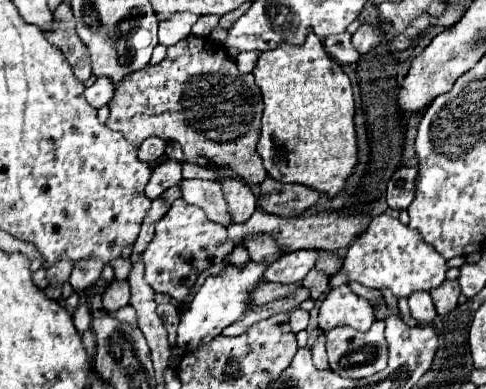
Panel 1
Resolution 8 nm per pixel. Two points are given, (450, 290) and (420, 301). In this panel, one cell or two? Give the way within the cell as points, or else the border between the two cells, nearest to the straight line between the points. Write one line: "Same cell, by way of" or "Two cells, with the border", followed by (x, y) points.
Two cells, with the border (430, 291), (430, 295), (432, 296), (438, 315)

